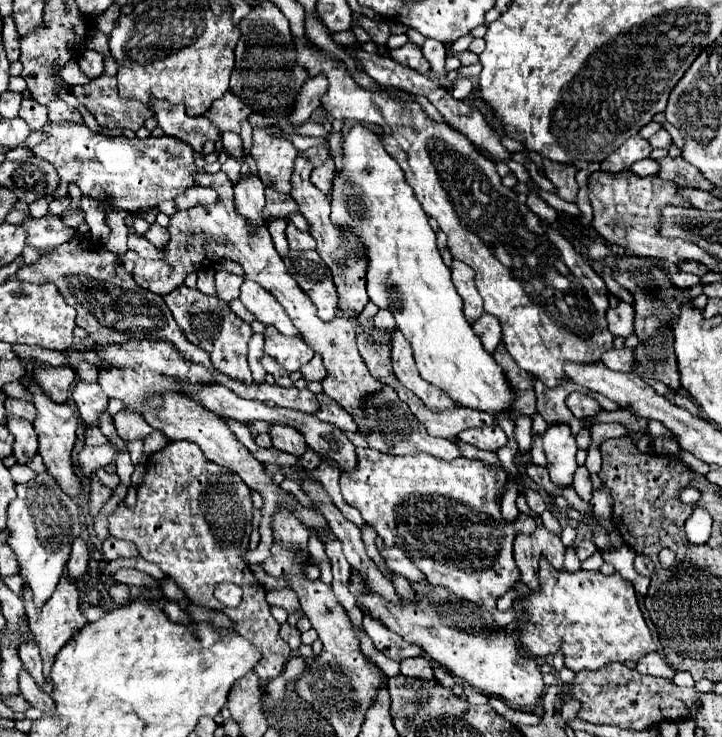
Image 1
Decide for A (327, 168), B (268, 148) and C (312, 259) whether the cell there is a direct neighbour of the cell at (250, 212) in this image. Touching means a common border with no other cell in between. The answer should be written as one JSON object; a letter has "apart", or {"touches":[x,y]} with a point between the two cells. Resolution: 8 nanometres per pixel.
{"A":"apart","B":{"touches":[262,181]},"C":"apart"}

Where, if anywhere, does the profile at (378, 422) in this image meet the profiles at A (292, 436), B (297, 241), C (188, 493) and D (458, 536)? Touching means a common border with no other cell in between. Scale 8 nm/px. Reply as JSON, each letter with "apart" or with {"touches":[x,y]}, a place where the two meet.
{"A":"apart","B":"apart","C":"apart","D":{"touches":[413,455]}}

